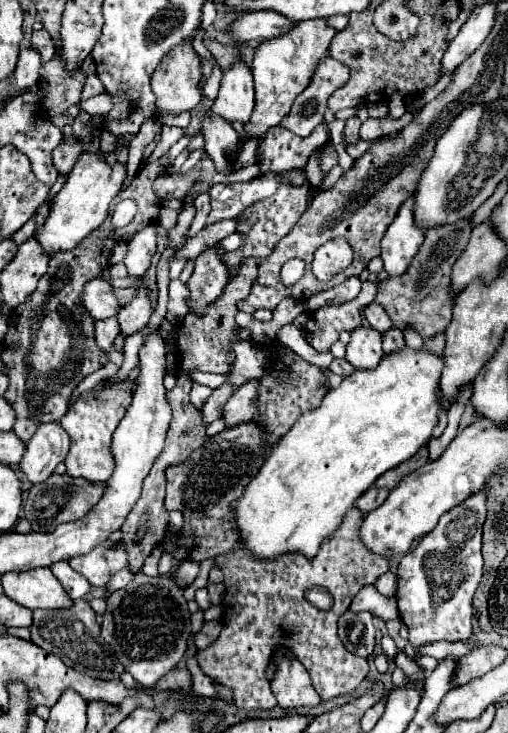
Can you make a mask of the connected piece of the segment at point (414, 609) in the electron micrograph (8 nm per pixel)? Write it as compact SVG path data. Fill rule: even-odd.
M487 489L469 495L465 503L441 515L437 527L407 553L397 571L399 619L409 629L409 643L421 647L433 641L467 641L473 635L473 593L483 577L481 535L487 517Z

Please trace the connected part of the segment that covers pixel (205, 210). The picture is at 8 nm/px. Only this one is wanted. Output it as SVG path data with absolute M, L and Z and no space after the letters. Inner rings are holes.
M209 192L200 194L194 201L196 207L196 214L193 223L188 231L188 238L196 235L206 225L207 215L211 211L211 199Z

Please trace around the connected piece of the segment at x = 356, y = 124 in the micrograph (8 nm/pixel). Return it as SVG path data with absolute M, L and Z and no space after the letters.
M351 117L351 119L345 121L345 137L347 137L347 143L357 143L359 141L359 127L361 127L359 117Z

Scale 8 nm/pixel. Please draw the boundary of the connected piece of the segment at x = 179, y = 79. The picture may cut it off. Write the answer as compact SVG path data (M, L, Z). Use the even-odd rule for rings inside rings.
M189 39L189 43L181 43L181 47L173 47L173 51L169 51L169 55L161 61L161 67L157 67L157 71L153 73L151 79L151 89L157 97L157 111L163 113L181 113L181 111L191 111L199 101L201 101L201 79L203 79L203 63L199 53L195 53L193 49L193 39Z

